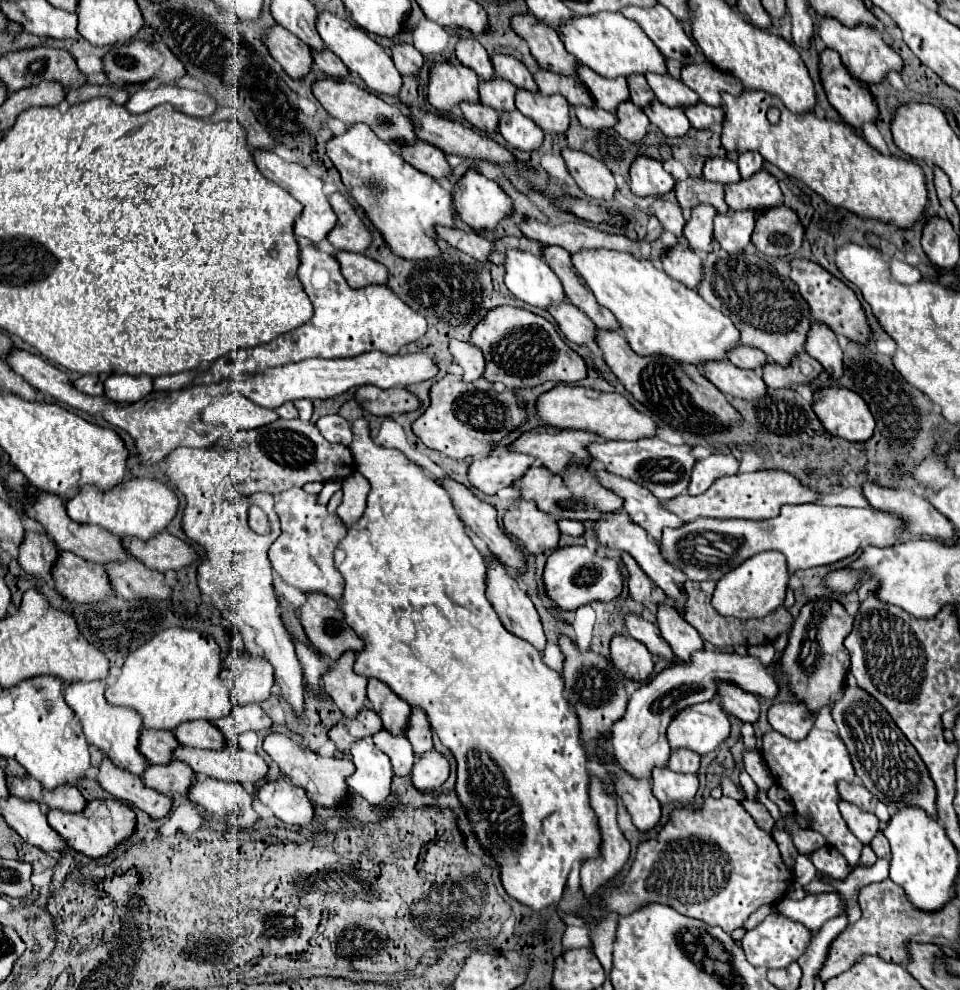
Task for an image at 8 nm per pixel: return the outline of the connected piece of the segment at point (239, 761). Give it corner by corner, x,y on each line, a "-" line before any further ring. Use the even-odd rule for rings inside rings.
230,744
228,748
216,752
216,750
196,750
196,748
178,748
176,750
176,760
188,764
198,776
208,776
214,780
224,780
224,782
240,782
240,784
258,784
260,780
266,778
268,774
268,764
258,756
252,754
238,744

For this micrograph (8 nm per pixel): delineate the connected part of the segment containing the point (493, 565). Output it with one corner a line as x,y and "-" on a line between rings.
490,556
486,568
488,568
488,570
486,570
486,578
488,578
488,580
486,580
486,582
488,582
488,586
486,586
486,598
492,602
492,606
494,606
496,614
500,616
502,624
504,624
510,632
514,632
516,636
528,640
534,648
544,650
546,636
544,636
544,630
542,630
540,616
538,616
538,612
536,612
532,600
528,598
528,594
522,590
522,586
518,584
518,580
516,580
514,576
510,576
508,568
506,568
496,556

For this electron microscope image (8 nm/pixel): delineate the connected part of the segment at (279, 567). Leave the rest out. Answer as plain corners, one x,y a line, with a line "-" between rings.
290,488
288,492
278,494
275,500
275,511
280,516
282,534
274,540
268,550
272,568
280,578
304,594
320,592
334,600
342,600
344,578
334,566
334,552
338,542
346,536
346,526
336,514
328,514
326,506
316,502
316,496
306,494
302,488

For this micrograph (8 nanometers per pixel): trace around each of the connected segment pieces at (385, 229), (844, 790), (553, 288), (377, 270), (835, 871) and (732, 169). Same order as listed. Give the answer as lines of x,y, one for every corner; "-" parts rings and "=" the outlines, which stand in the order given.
366,124
350,126
344,134
334,136
326,144
326,154
342,176
356,204
366,212
368,220
382,234
390,250
406,260
438,258
436,226
454,228
454,198
434,178
412,168
390,144
374,136
=
842,782
838,784
840,788
840,798
858,806
860,810
868,812
870,810
870,802
872,802
872,792
868,792
862,784
848,784
848,782
=
510,250
506,254
506,286
508,290
530,306
548,310
566,300
566,292
548,264
530,252
=
338,252
336,258
342,264
342,276
352,288
364,288
370,284
386,284
388,268
364,254
=
822,846
818,850
814,850
810,854
810,860
816,864
816,868
822,874
828,874
832,878
846,878
852,872
852,866
848,866
848,862
844,860
844,856
830,846
=
708,158
704,164
704,178
708,182
718,182
722,186
738,184
742,180
736,162
724,158

